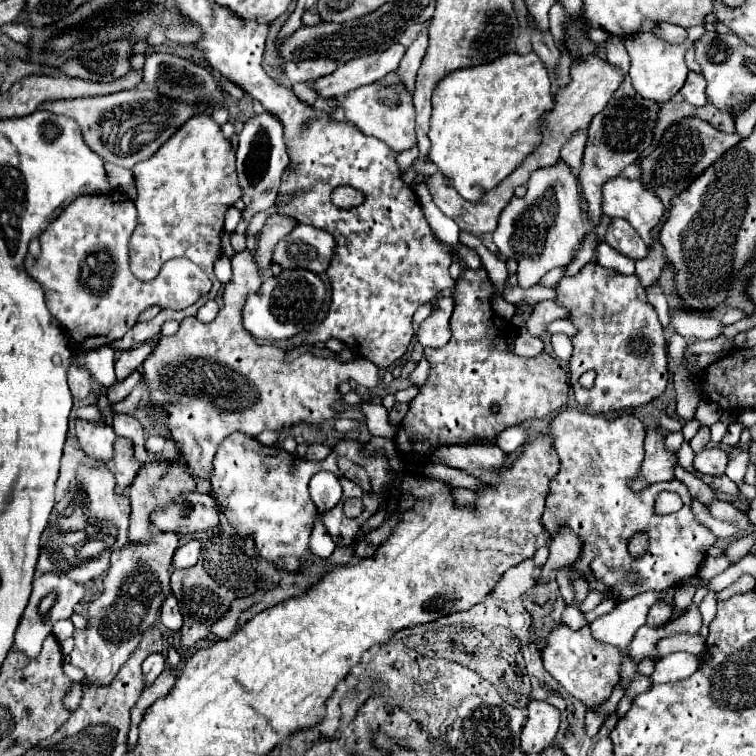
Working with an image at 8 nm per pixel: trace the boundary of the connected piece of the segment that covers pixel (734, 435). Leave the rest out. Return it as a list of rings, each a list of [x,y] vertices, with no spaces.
[[[740,423],[730,424],[721,442],[731,447],[737,446],[742,429],[743,426]]]

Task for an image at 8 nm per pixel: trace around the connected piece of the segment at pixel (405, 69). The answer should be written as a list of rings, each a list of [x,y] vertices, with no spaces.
[[[424,23],[424,29],[420,33],[420,37],[408,47],[400,67],[398,67],[398,77],[400,81],[404,83],[404,87],[414,93],[414,87],[416,87],[416,73],[420,69],[420,63],[422,63],[422,57],[426,53],[426,47],[428,47],[428,37],[426,37],[426,27],[428,23]]]

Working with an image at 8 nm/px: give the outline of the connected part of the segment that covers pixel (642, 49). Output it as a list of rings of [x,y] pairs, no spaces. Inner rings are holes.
[[[697,26],[697,28],[699,28],[697,35],[689,33],[687,40],[682,45],[668,43],[668,41],[660,39],[658,35],[654,35],[654,33],[638,33],[638,35],[632,35],[632,37],[626,39],[626,51],[628,51],[630,59],[632,59],[630,79],[632,79],[634,89],[642,97],[652,99],[656,103],[664,103],[664,101],[668,101],[670,97],[674,97],[682,89],[682,85],[686,81],[686,75],[688,75],[688,67],[686,67],[684,55],[686,55],[691,43],[706,32],[703,26]]]

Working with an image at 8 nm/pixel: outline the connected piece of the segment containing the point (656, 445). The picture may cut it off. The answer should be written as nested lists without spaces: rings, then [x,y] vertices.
[[[650,429],[644,440],[644,463],[638,481],[634,481],[634,491],[641,491],[650,481],[672,481],[677,454],[664,447],[666,434],[660,429]]]

